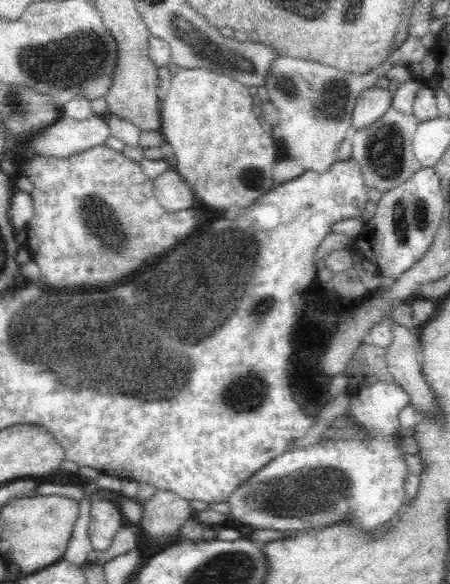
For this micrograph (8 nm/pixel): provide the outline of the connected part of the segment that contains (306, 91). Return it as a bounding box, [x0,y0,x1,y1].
[264,37,427,172]

